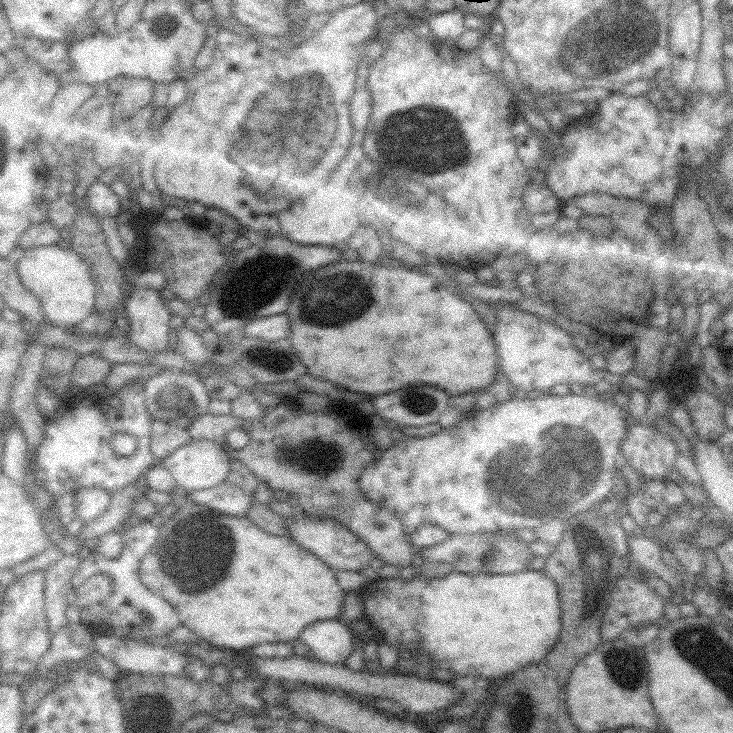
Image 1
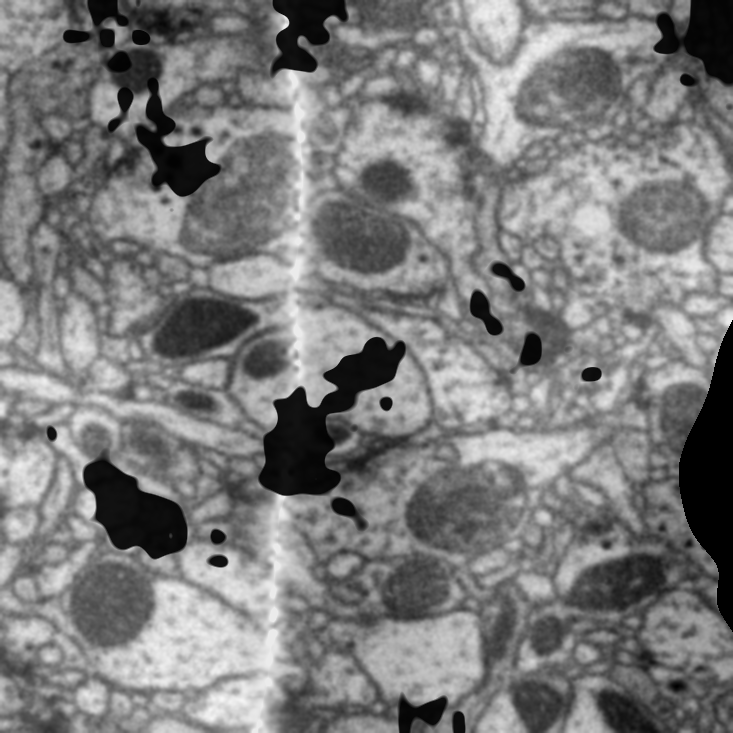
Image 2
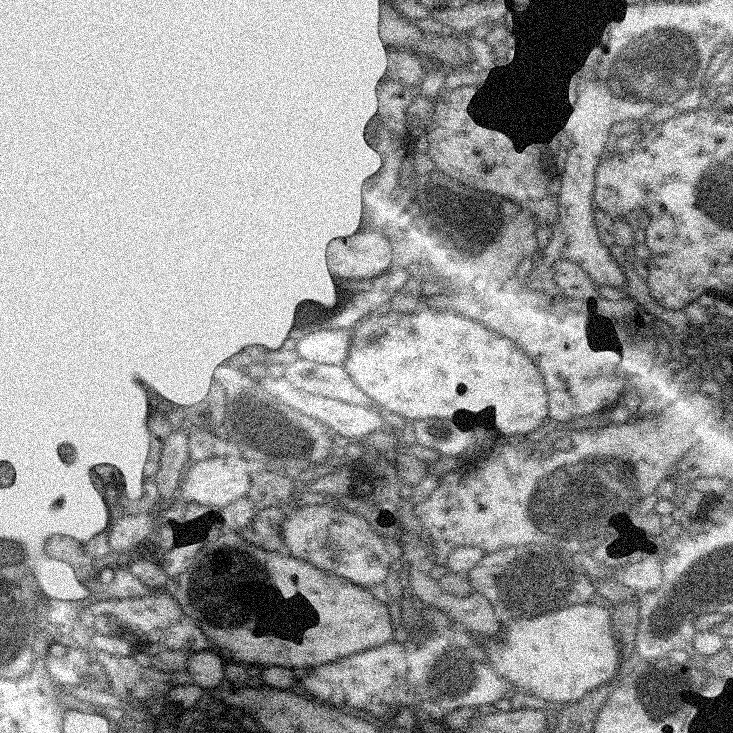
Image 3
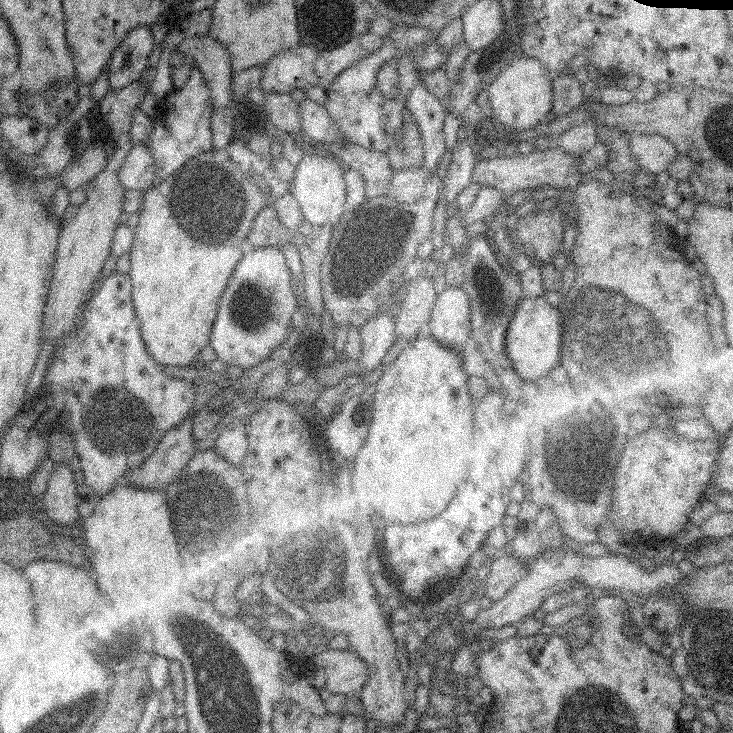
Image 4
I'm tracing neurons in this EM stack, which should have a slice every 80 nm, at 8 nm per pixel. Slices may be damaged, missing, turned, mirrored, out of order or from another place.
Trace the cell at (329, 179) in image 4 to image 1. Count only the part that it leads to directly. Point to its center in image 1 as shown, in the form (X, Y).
(203, 465)

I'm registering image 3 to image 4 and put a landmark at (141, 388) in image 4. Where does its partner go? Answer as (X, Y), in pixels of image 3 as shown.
(419, 649)

